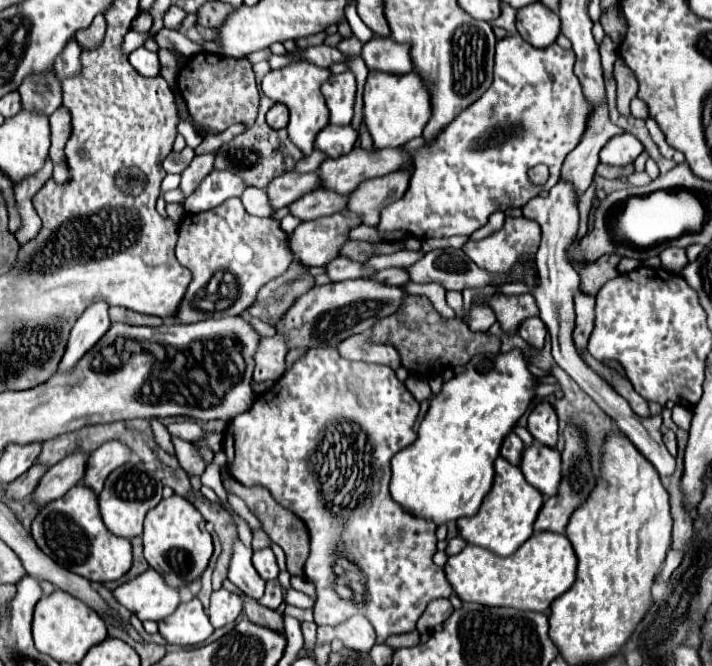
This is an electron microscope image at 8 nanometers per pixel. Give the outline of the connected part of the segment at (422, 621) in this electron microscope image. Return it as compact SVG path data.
M439 598L439 600L429 602L427 610L423 612L423 616L417 622L417 630L421 634L427 630L433 630L437 624L443 624L451 616L451 612L453 612L453 606L447 598Z

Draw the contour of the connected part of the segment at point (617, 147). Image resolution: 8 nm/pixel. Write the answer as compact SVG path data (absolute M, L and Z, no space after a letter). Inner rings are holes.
M623 132L619 136L613 136L605 148L601 150L601 162L603 164L617 164L627 166L635 162L635 158L643 152L643 144L629 132Z

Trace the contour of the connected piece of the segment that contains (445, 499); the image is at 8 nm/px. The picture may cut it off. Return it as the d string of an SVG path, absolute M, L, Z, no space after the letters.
M521 350L499 352L499 354L477 354L473 362L465 364L465 370L443 384L443 390L431 398L429 410L419 426L419 438L393 456L391 468L391 496L405 510L415 516L429 518L435 524L445 524L461 516L473 516L483 496L493 484L493 462L499 456L503 438L515 428L517 420L525 414L529 404L535 400L537 378L529 372L529 358Z

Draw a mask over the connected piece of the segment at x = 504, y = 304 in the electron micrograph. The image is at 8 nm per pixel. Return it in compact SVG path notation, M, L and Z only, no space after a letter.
M493 292L493 294L477 294L473 298L473 302L485 302L485 306L489 306L495 316L497 316L497 322L501 324L501 328L507 332L507 334L513 334L517 332L517 326L525 320L525 318L531 318L531 316L537 316L539 314L539 308L537 308L537 302L533 298L531 292L527 294L503 294L503 292Z

